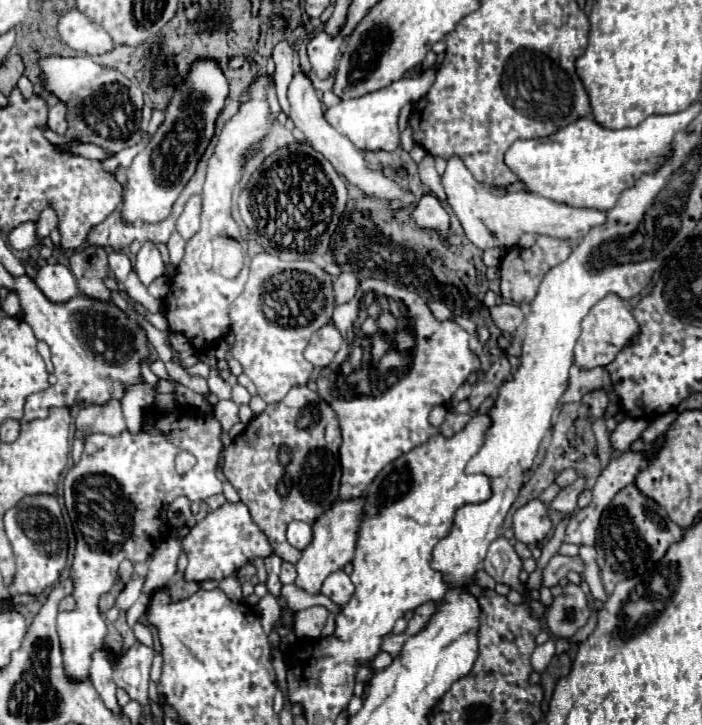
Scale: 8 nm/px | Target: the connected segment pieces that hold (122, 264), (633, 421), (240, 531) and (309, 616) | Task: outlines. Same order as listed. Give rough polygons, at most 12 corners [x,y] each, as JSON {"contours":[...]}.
{"contours":[[[111,250],[109,268],[119,282],[131,272],[127,254]],[[625,418],[611,432],[611,446],[627,452],[649,426],[643,418]],[[225,502],[181,538],[185,580],[233,576],[273,552],[249,508]],[[311,606],[295,614],[295,634],[317,640],[329,610]]]}

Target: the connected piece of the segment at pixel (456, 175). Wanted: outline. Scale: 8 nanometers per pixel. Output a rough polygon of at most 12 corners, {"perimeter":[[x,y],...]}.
{"perimeter":[[459,156],[441,176],[447,206],[481,250],[521,234],[583,238],[607,212],[533,192],[495,196]]}

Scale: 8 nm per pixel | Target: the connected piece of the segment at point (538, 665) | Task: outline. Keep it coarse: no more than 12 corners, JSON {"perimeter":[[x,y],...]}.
{"perimeter":[[549,638],[531,654],[535,672],[543,672],[555,654],[555,642]]}

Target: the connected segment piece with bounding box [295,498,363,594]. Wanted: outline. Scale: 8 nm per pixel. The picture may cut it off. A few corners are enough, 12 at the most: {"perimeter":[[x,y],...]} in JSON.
{"perimeter":[[361,498],[333,504],[313,524],[297,588],[319,594],[353,560]]}

